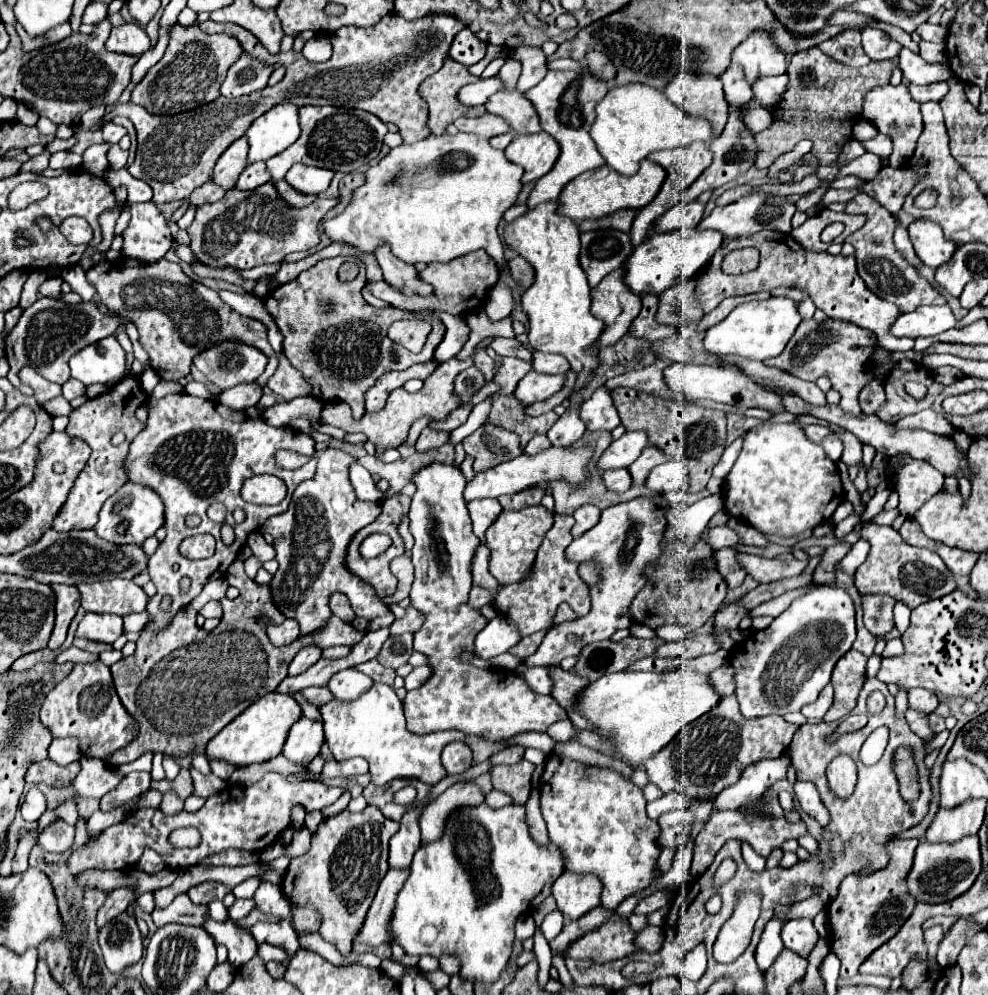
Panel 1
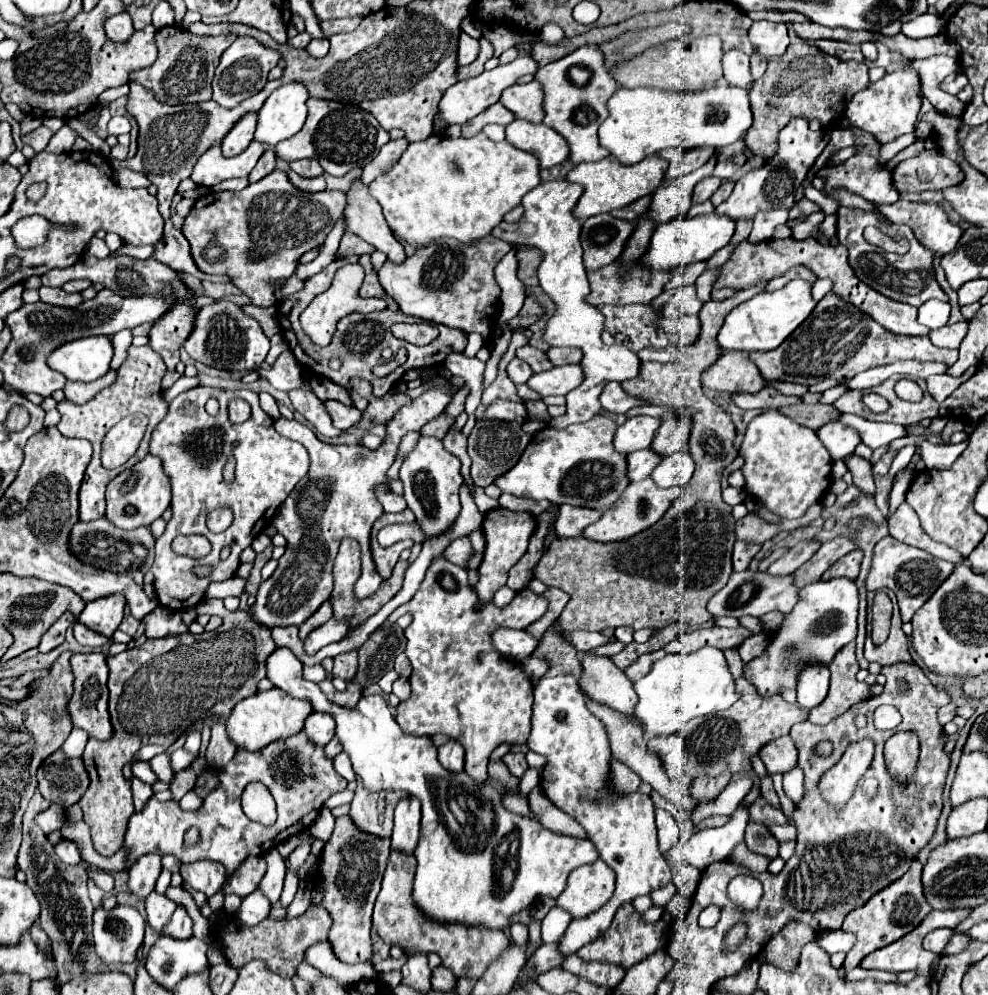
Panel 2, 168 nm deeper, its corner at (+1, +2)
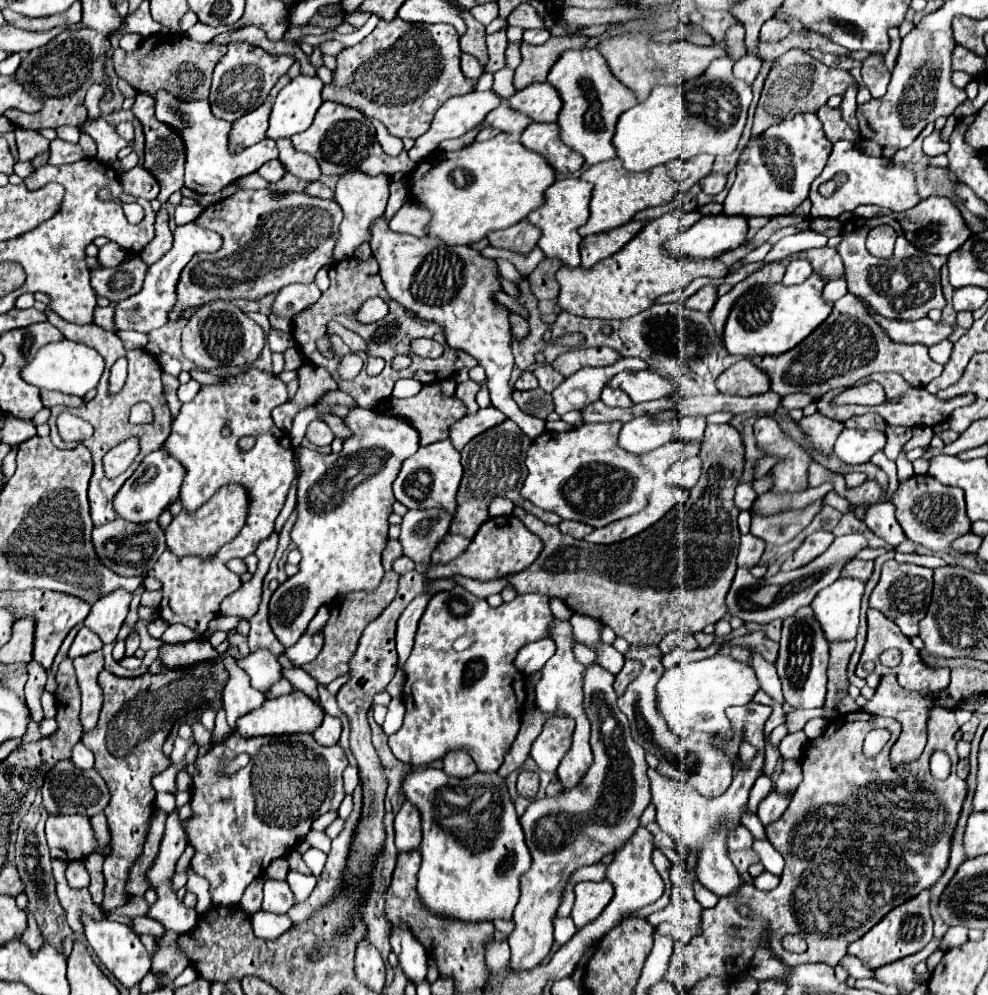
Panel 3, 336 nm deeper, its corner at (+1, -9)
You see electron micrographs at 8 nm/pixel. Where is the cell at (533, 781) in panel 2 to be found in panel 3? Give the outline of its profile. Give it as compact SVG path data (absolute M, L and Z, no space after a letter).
M551 716L545 720L543 730L531 747L531 758L537 762L539 770L555 774L561 758L571 746L573 728L575 722L571 722L571 718Z

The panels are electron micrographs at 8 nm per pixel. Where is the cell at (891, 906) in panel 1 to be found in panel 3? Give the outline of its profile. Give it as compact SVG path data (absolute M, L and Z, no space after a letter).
M923 890L919 892L915 898L907 900L905 904L893 908L877 926L873 926L865 936L861 936L859 940L849 944L849 952L859 956L863 960L863 966L869 970L875 970L883 964L895 962L903 956L915 954L921 948L925 948L929 944L929 940L933 938L933 918L929 914L929 892Z

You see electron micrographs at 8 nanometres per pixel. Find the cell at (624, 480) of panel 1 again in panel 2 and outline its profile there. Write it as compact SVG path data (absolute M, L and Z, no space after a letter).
M643 449L643 451L635 451L631 455L627 455L627 463L629 463L629 479L631 481L641 481L645 477L651 475L651 471L661 463L661 455L655 453L653 449Z

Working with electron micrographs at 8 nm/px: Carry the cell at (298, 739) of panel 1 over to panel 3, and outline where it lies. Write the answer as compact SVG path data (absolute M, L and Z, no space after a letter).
M325 714L323 724L313 732L313 736L315 736L315 740L317 740L319 744L323 744L323 746L333 746L333 744L337 744L337 740L339 740L339 736L341 736L341 722L339 722L339 718L333 718L333 716Z

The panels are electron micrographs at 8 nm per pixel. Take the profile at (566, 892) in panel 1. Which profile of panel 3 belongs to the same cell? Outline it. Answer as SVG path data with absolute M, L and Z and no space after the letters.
M609 880L603 882L579 882L575 884L575 904L571 918L577 928L593 922L613 898L613 886Z

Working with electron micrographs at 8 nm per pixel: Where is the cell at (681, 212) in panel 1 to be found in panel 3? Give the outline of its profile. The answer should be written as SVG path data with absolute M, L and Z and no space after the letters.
M709 174L701 182L701 190L705 194L709 194L709 196L715 196L715 194L719 194L725 188L725 182L727 182L727 178L723 174Z

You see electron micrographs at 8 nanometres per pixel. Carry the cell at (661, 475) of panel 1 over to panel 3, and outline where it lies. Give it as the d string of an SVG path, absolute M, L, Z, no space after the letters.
M697 456L677 460L665 474L665 482L669 486L679 486L683 490L691 490L701 474L701 460Z

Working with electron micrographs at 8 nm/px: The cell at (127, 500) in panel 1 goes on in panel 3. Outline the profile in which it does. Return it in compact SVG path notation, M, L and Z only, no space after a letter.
M159 448L153 454L147 454L143 458L143 462L137 466L137 470L131 474L131 478L125 480L125 484L113 498L113 508L115 508L117 516L127 522L133 522L133 524L157 520L161 516L161 512L167 510L179 498L179 488L181 488L183 476L185 476L183 466L179 462L175 462L175 458L171 458L167 454L167 450Z

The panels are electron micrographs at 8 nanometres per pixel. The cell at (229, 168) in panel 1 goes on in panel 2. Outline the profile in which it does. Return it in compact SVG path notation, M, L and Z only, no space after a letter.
M247 113L243 119L239 119L239 123L235 123L235 127L229 131L227 137L223 137L223 155L225 157L233 157L245 151L245 147L253 141L253 133L255 133L255 123L257 123L257 113Z

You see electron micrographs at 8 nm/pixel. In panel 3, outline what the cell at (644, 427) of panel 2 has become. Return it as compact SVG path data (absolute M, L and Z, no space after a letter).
M639 416L639 418L633 418L631 422L623 424L621 434L619 434L619 446L625 452L643 456L643 454L663 446L671 438L673 438L673 428L669 422L653 420L649 416Z

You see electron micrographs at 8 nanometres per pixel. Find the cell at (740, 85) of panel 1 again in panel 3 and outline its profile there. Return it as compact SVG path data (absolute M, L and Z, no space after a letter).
M745 54L743 58L739 58L733 66L733 76L747 82L747 84L753 84L753 80L757 78L761 70L761 60L757 56L751 56L751 54Z

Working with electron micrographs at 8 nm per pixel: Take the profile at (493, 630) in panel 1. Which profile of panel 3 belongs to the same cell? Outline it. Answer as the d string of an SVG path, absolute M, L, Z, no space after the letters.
M539 640L539 642L531 642L525 644L517 656L515 656L515 668L523 674L533 674L537 670L541 670L545 666L545 662L551 658L551 654L555 654L555 642L553 640Z

